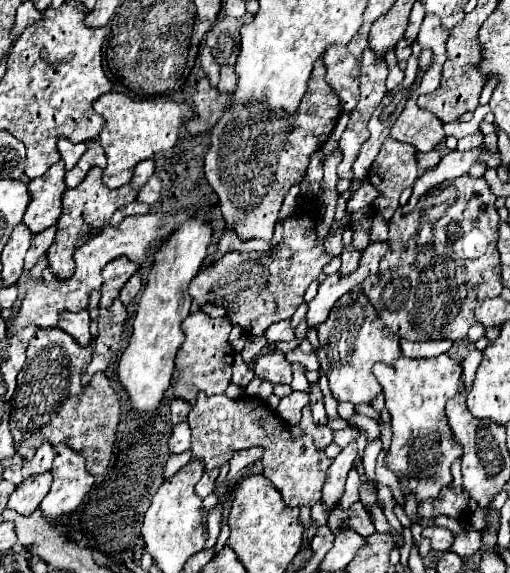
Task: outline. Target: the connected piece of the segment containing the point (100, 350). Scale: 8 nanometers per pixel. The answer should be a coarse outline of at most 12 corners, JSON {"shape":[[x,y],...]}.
{"shape":[[118,298],[100,310],[98,336],[82,384],[108,368],[118,350],[126,308]]}

